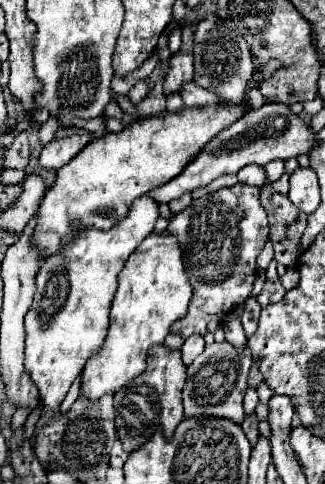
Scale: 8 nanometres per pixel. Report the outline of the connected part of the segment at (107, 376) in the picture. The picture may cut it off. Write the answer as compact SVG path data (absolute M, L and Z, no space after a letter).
M166 231L146 237L130 255L118 275L118 291L110 307L110 327L98 355L94 355L82 371L82 397L98 401L106 393L116 393L146 369L148 349L162 345L170 325L182 319L192 297L190 281L184 273L182 251L176 239Z

